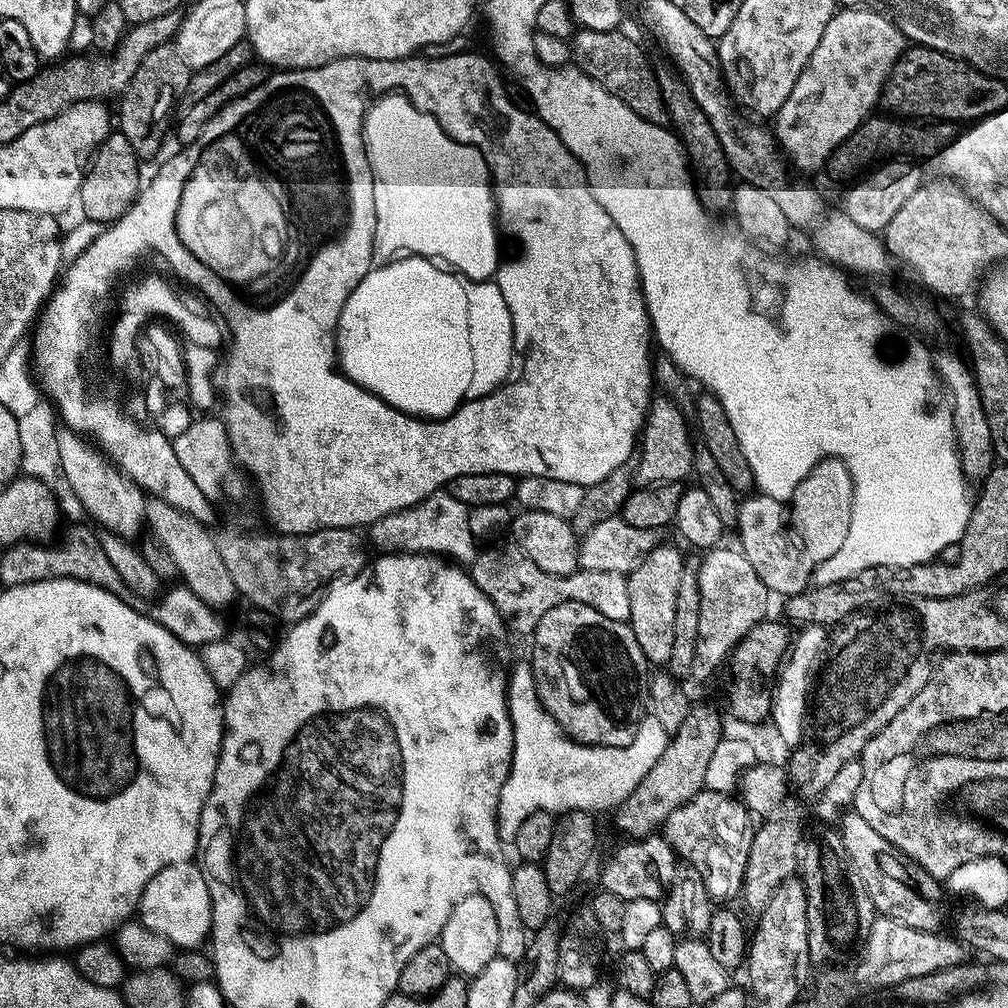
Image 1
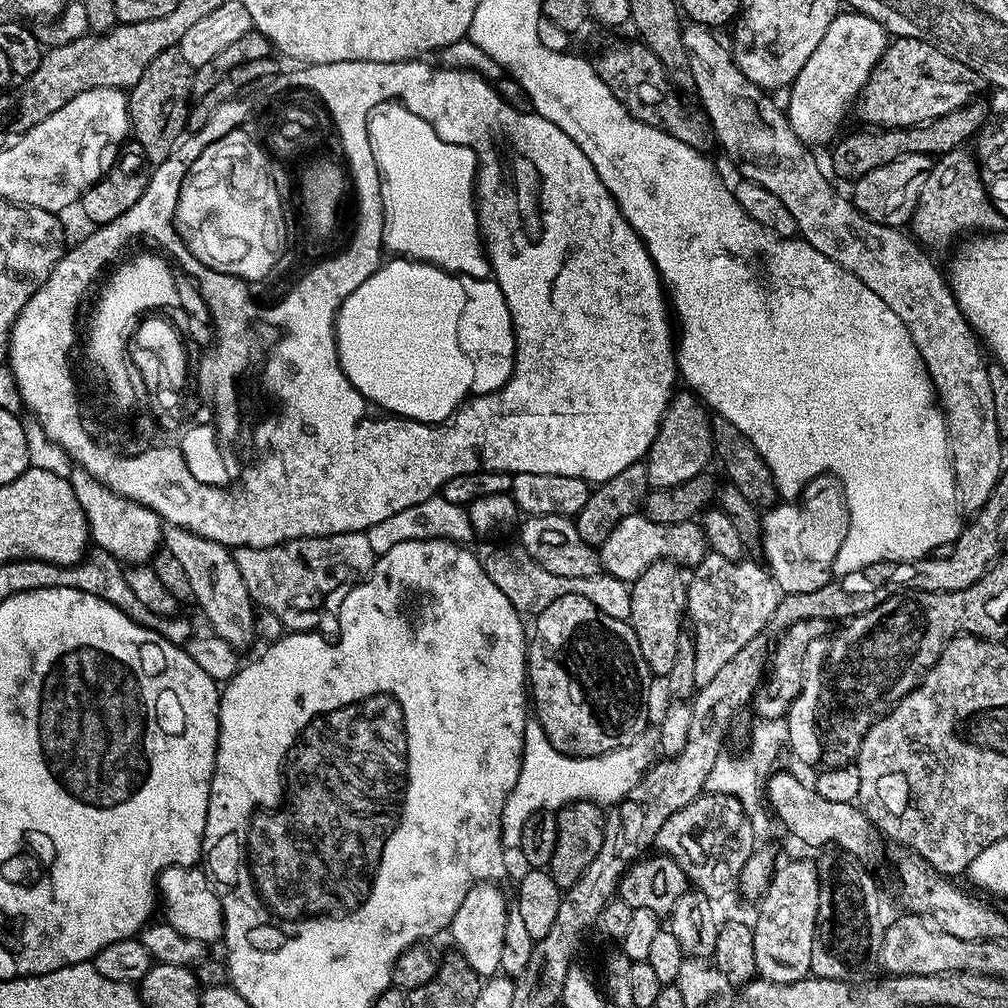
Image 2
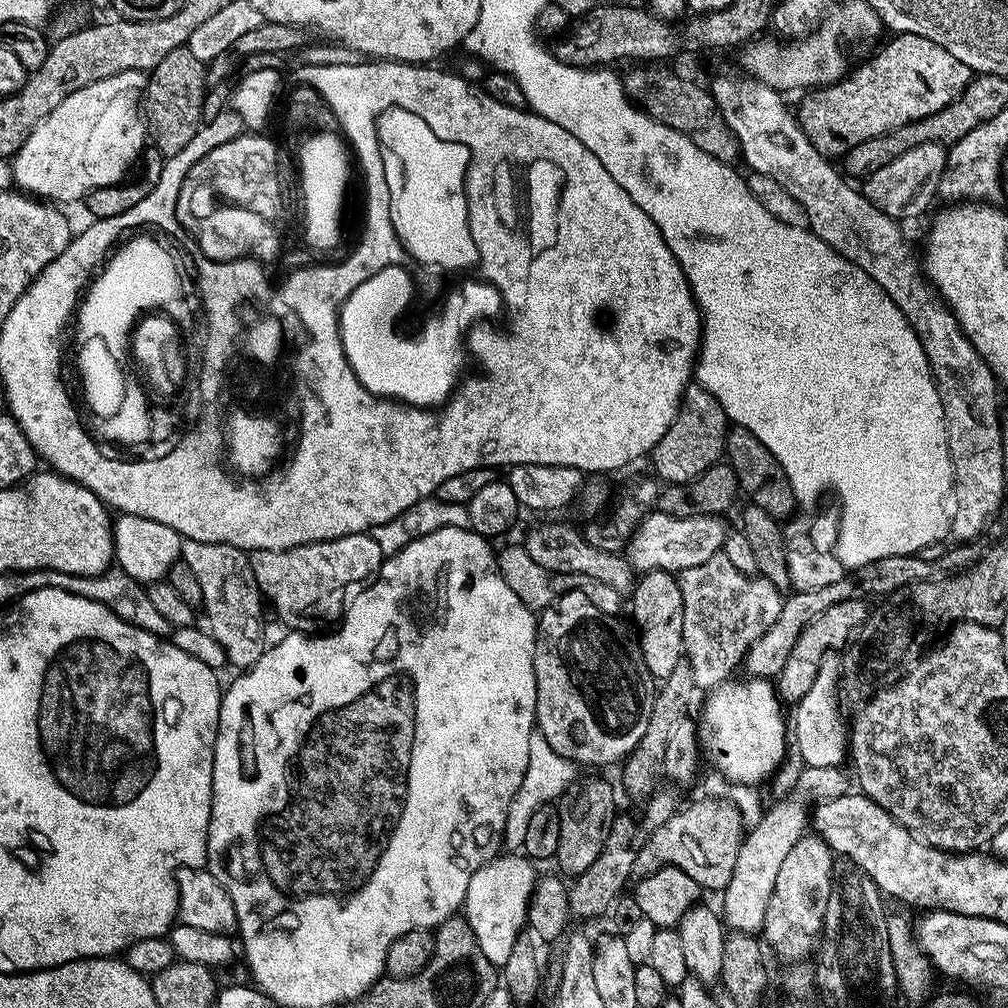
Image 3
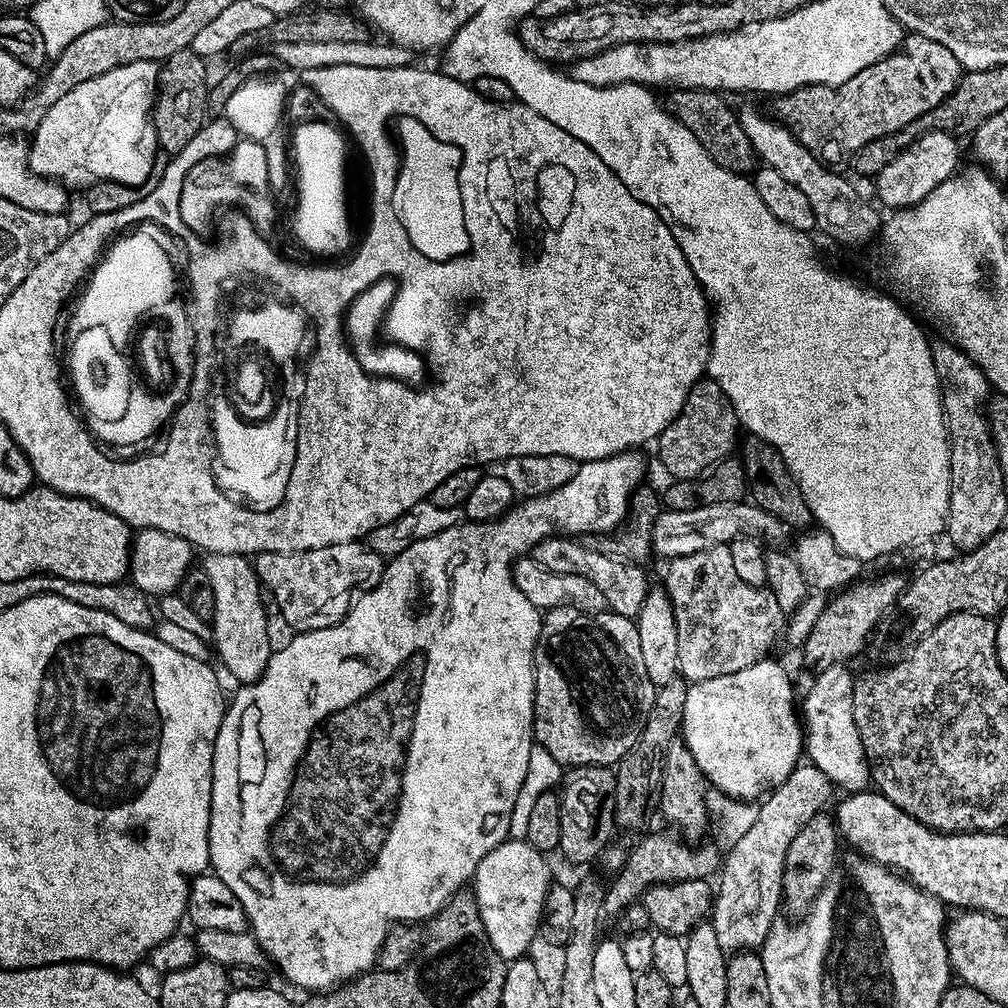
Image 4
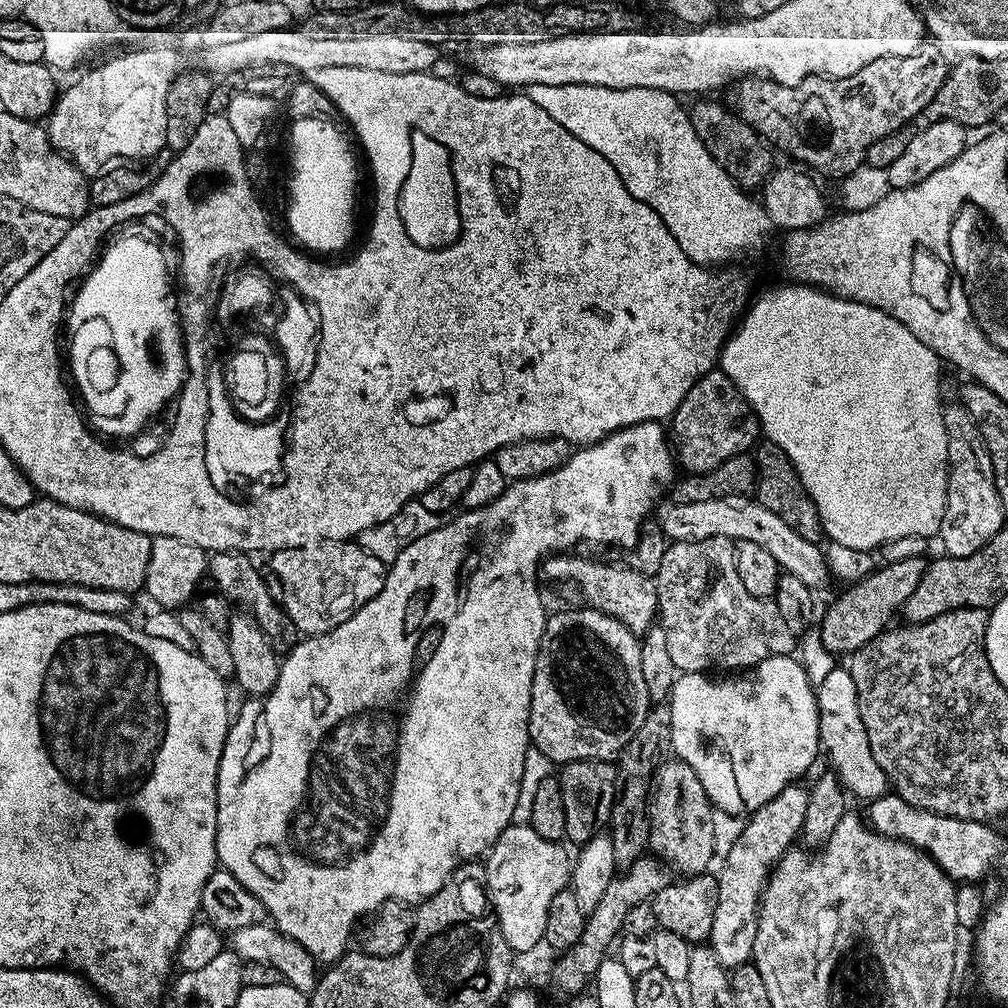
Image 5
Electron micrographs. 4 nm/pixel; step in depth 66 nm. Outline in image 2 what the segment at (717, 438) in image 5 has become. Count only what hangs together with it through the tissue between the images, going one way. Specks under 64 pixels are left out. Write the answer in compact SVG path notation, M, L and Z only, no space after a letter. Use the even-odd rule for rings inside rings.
M677 391L660 423L658 434L652 447L648 449L646 465L648 467L648 482L652 488L678 486L690 478L701 475L708 463L713 463L712 451L712 421L710 412L699 396L691 391Z

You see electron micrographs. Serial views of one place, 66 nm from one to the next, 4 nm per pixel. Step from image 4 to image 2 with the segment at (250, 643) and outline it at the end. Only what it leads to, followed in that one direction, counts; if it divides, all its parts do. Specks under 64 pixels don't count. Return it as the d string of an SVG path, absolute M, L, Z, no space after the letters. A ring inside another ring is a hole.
M167 525L164 530L163 545L165 551L170 552L174 558L185 568L185 573L189 575L193 601L198 602L206 616L209 624L212 626L211 631L225 642L228 642L234 649L242 650L254 638L254 601L246 588L242 574L238 571L235 555L227 546L220 545L218 542L210 541L197 534L182 529L178 526Z

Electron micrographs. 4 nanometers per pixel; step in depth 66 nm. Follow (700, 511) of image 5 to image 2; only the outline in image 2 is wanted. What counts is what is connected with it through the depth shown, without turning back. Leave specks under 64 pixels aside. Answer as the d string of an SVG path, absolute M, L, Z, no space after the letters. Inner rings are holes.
M643 514L622 517L610 530L598 548L603 571L625 582L634 582L650 565L659 560L670 560L677 566L695 566L706 555L703 527L699 523L663 524L650 522Z

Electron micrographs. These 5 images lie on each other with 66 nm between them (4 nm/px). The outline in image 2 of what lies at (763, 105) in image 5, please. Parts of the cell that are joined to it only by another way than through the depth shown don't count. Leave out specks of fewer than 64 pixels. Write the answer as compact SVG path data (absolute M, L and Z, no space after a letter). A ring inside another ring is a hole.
M897 36L889 43L880 61L877 62L858 100L858 108L860 106L863 123L873 128L923 126L930 120L937 120L939 116L945 116L962 106L971 104L977 95L976 87L981 87L981 84L982 81L977 72L970 70L970 66L958 62L950 54L938 50L938 46L930 42L922 42L918 38Z

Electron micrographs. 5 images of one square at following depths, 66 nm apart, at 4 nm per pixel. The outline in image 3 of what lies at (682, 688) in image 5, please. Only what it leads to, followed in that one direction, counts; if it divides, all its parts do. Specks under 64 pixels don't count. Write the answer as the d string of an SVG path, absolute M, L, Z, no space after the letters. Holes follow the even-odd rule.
M743 678L737 684L733 682L725 682L723 684L716 685L707 693L708 701L704 704L704 713L698 716L698 740L702 745L703 755L708 755L708 760L713 764L711 766L721 776L724 776L727 781L731 781L733 784L746 784L746 785L759 785L759 780L764 780L780 763L784 760L784 716L780 713L780 707L782 707L782 701L778 695L777 689L774 687L773 681L768 678Z

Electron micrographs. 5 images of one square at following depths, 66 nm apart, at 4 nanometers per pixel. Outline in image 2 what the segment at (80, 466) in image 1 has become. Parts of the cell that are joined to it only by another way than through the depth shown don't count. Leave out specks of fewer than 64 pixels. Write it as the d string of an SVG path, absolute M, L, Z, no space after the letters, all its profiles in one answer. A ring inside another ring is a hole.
M73 467L70 479L74 494L88 516L90 540L95 547L104 549L113 558L128 566L148 564L152 557L161 551L165 525L158 513L130 497L112 492L82 467Z

